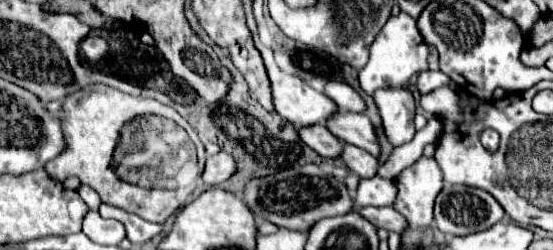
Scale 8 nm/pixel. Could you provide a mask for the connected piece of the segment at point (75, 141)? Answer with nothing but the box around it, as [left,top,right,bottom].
[45,84,205,224]

